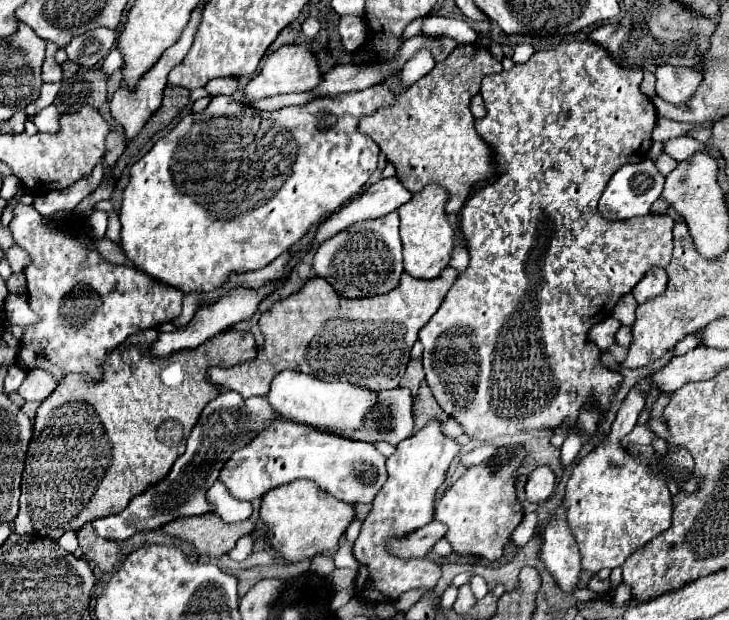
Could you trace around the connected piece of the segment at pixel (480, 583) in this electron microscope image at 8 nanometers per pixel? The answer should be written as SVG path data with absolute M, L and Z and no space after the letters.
M476 575L472 581L470 581L470 587L472 587L472 591L474 591L474 597L476 599L482 599L490 589L488 589L488 583L480 577L480 575Z

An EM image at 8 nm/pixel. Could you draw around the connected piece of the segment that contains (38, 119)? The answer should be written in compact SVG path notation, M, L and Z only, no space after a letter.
M48 105L46 109L42 109L32 121L38 127L38 131L42 131L42 133L58 133L60 131L60 113L54 105Z

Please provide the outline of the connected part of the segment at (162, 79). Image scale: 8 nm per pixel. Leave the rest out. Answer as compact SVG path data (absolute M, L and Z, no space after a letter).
M202 5L196 7L196 9L192 11L192 17L190 17L188 25L184 27L180 39L178 39L172 47L168 47L168 51L158 59L158 63L156 63L156 65L154 65L154 67L152 67L152 69L150 69L150 71L148 71L148 73L138 81L136 91L118 89L118 91L114 93L114 97L112 97L112 101L110 101L110 115L112 115L114 121L120 123L120 127L124 129L128 141L134 139L134 137L140 133L140 129L146 125L146 121L150 119L150 115L154 115L156 109L160 107L160 101L162 101L162 95L164 95L164 89L166 89L168 73L170 73L178 63L182 63L182 59L186 57L188 49L192 47L192 39L194 39L196 27L198 27L198 23L200 23L200 15L202 15Z

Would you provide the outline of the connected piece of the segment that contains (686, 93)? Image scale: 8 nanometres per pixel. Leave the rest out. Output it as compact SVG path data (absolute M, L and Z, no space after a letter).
M662 65L656 69L656 95L668 103L686 103L698 89L702 73L688 67Z

